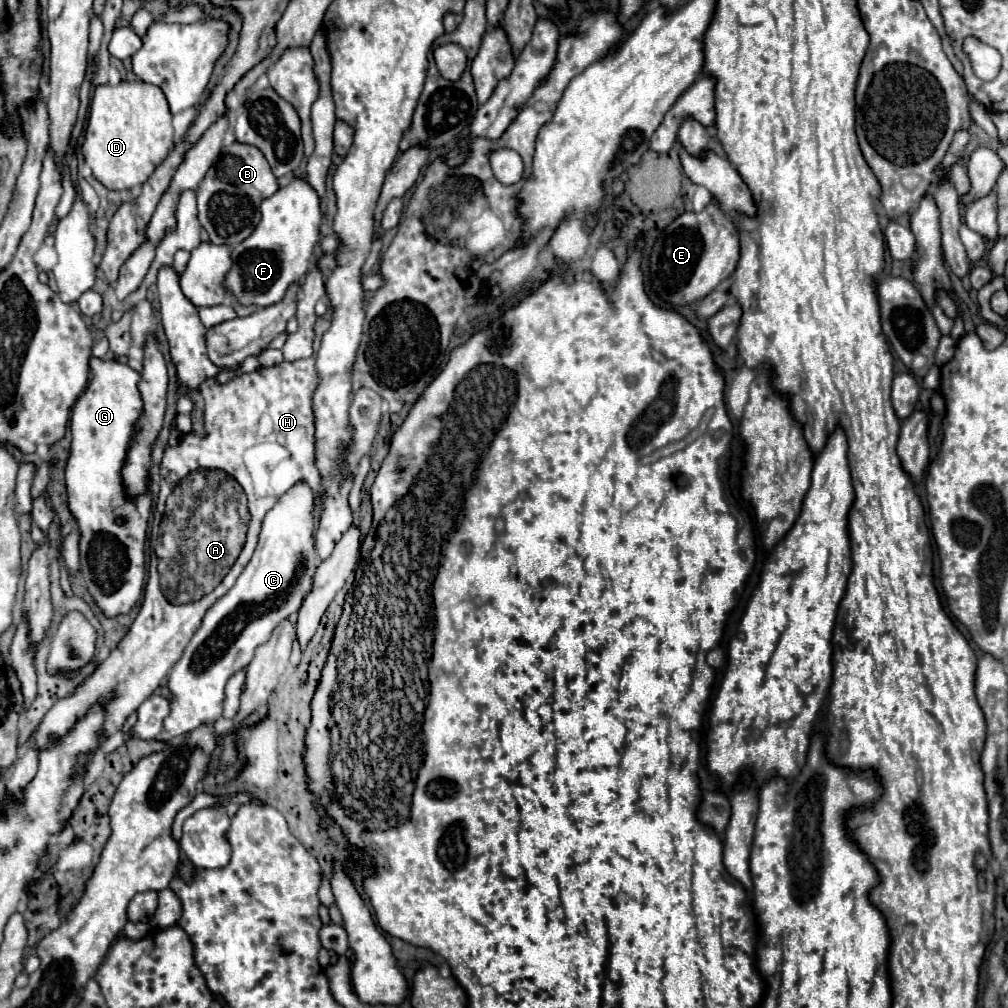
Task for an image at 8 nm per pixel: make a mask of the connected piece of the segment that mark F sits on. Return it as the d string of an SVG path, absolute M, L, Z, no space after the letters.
M294 176L286 186L280 186L274 196L262 202L262 220L254 228L254 232L244 242L240 242L236 248L232 248L234 266L226 276L228 292L232 292L242 304L258 304L260 308L280 302L288 286L294 280L302 280L302 276L308 272L308 256L312 258L314 248L320 240L322 218L324 218L324 212L320 208L320 196L304 178Z

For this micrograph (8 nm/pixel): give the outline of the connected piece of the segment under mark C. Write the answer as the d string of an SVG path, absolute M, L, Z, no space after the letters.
M298 482L280 502L266 514L258 548L244 568L234 588L220 598L204 616L200 630L188 642L182 658L172 666L170 714L164 720L164 730L172 736L186 734L200 724L216 722L222 716L224 686L230 676L244 670L256 648L264 644L280 618L298 612L304 594L312 588L312 574L316 572L314 552L314 492L304 482Z

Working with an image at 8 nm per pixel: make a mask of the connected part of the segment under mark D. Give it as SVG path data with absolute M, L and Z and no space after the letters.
M120 82L118 86L96 86L92 102L90 102L90 120L84 134L82 156L86 164L92 168L98 182L102 182L108 190L130 190L132 186L144 184L158 164L162 164L168 152L174 146L174 130L172 130L172 114L168 110L168 102L164 102L164 94L156 90L156 86L148 86L146 82Z

